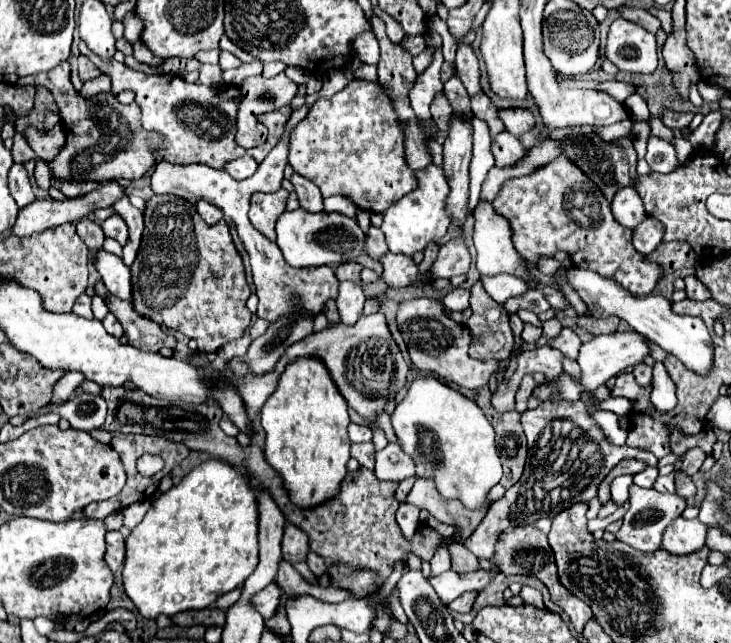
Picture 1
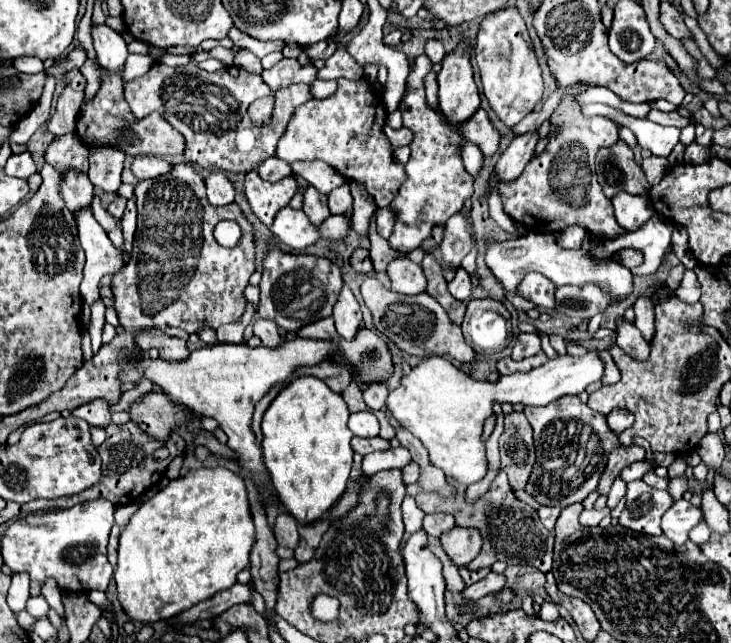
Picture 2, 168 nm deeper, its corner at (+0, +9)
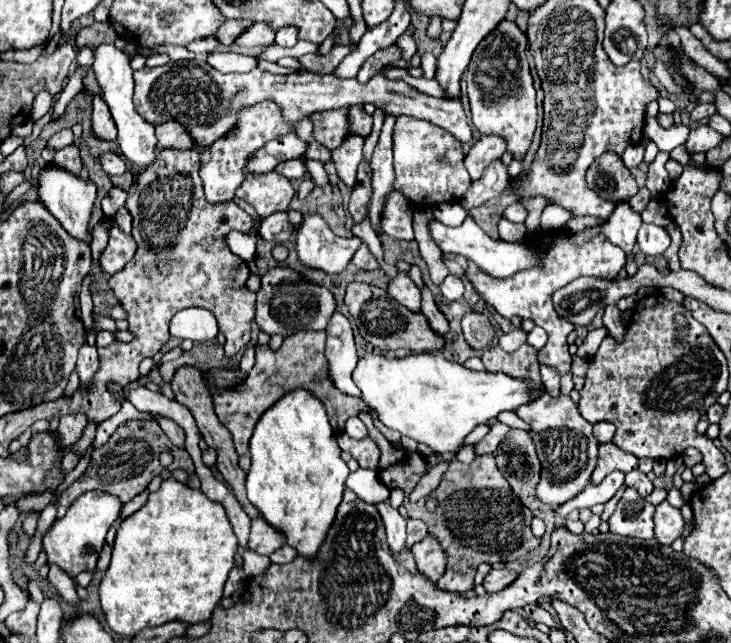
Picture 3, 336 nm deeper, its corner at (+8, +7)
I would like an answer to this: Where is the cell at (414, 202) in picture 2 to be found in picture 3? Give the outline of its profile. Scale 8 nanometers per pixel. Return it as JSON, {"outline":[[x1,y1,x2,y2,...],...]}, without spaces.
{"outline":[[406,115,396,117,394,125,394,189,408,201,422,205,438,205,452,199,462,199,472,179,464,167,462,143,448,131]]}

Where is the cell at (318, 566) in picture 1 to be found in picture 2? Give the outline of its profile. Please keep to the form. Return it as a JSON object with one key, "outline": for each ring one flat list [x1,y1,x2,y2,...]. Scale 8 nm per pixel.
{"outline":[[300,539,298,547,294,549,294,559,300,561,300,563,304,563,304,561,310,561,312,555,314,555,314,549,312,549,304,539]]}

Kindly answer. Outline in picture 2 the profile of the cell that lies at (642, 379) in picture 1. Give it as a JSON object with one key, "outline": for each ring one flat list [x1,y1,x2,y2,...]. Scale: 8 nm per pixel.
{"outline":[[616,317,616,343,634,359,644,361,648,359,650,353,650,345,646,343,646,339,642,337,642,333,628,323,624,317]]}

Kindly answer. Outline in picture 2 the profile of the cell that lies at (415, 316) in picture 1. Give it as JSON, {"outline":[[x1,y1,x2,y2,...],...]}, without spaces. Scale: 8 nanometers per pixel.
{"outline":[[364,279,360,285,360,293,364,297,366,307,372,313,374,327,380,335,388,337,396,347,410,355,420,355,420,357,430,357,430,355,440,355,440,357,452,357,460,363,472,363,474,351,470,345,466,345,462,337,462,329,458,325,452,325,448,315,444,313,442,305,428,297,426,293,408,297,400,293,392,293,382,287,378,279]]}

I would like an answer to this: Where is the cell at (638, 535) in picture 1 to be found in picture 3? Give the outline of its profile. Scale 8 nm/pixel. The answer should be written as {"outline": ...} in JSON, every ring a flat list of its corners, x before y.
{"outline":[[626,487,620,497,616,511,608,519,610,531,622,537,652,539,654,537,654,505,638,495,634,487]]}

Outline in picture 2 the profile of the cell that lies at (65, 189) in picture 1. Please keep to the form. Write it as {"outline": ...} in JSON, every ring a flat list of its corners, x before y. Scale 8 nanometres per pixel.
{"outline":[[76,131,54,137,54,141,46,149,46,161,50,165,56,165,56,169,62,173,68,167,76,167,82,173,88,171,88,147,84,147,82,139]]}

